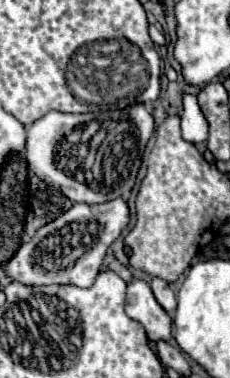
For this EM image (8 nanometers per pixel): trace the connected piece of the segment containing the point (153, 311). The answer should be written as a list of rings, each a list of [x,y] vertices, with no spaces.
[[[132,280],[128,284],[126,314],[144,326],[146,336],[152,342],[160,342],[160,340],[168,342],[172,338],[172,320],[164,312],[164,308],[156,302],[146,282]]]

